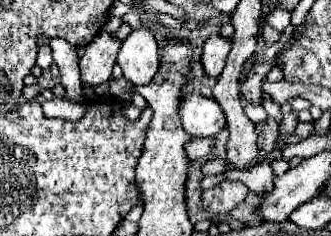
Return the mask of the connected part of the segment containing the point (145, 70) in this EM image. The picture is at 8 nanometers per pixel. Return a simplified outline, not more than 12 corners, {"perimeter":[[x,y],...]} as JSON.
{"perimeter":[[147,29],[123,39],[117,63],[129,83],[149,85],[159,45]]}

